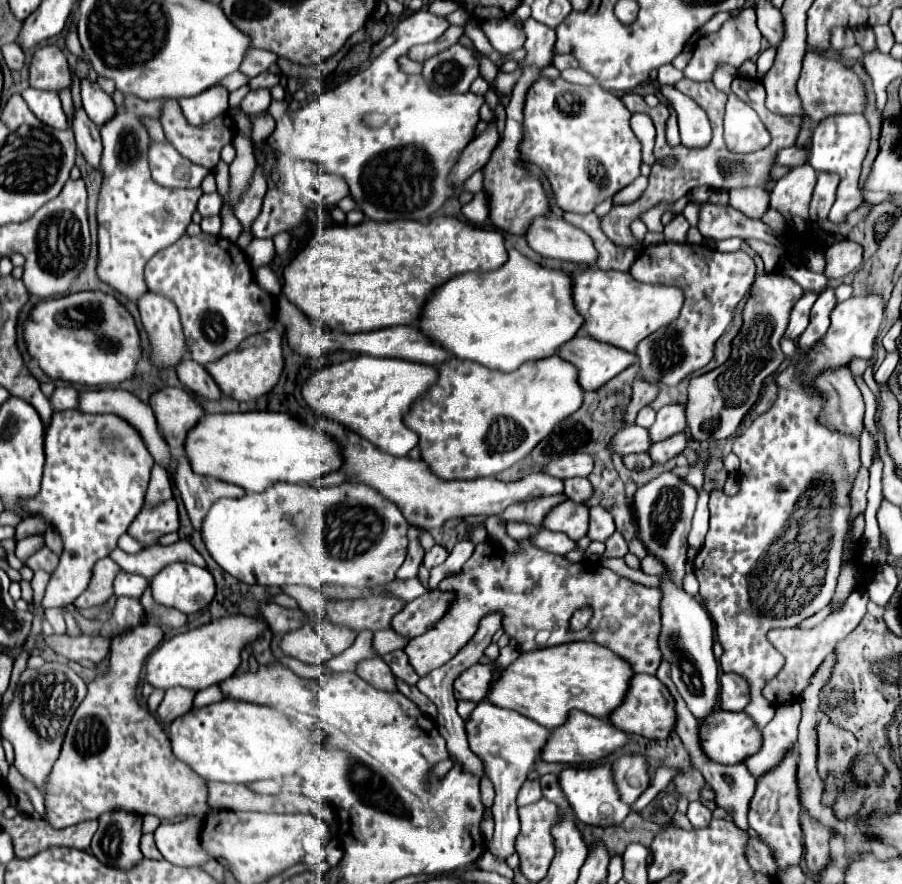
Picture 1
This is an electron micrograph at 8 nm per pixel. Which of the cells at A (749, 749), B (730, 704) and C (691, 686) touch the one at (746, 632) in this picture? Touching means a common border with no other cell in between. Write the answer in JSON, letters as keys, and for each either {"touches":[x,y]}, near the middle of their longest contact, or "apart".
{"A":{"touches":[752,719]},"B":{"touches":[745,680]},"C":{"touches":[712,620]}}

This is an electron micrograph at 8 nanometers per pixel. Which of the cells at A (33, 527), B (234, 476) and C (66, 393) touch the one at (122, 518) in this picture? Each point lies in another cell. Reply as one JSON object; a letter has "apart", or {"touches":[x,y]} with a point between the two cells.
{"A":{"touches":[43,516]},"B":"apart","C":{"touches":[66,409]}}

